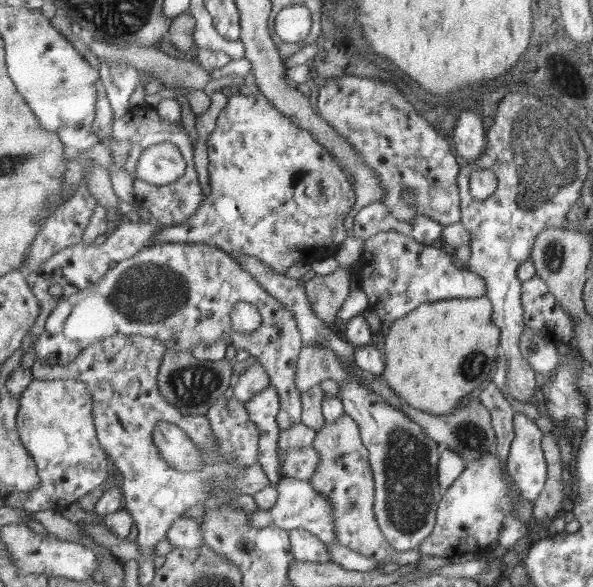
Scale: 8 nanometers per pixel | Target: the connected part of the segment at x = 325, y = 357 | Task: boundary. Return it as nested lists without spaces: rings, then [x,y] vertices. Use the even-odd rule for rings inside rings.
[[[309,343],[302,348],[298,360],[298,387],[302,394],[323,380],[333,379],[341,386],[352,376],[332,348],[317,343]]]

